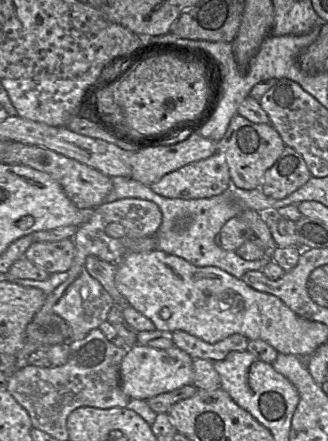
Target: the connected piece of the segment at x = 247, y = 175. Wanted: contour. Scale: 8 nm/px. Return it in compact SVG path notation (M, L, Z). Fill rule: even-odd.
M236 114L225 135L216 143L216 154L222 155L228 165L232 186L253 190L261 186L266 171L280 157L285 144L271 124L256 124Z

